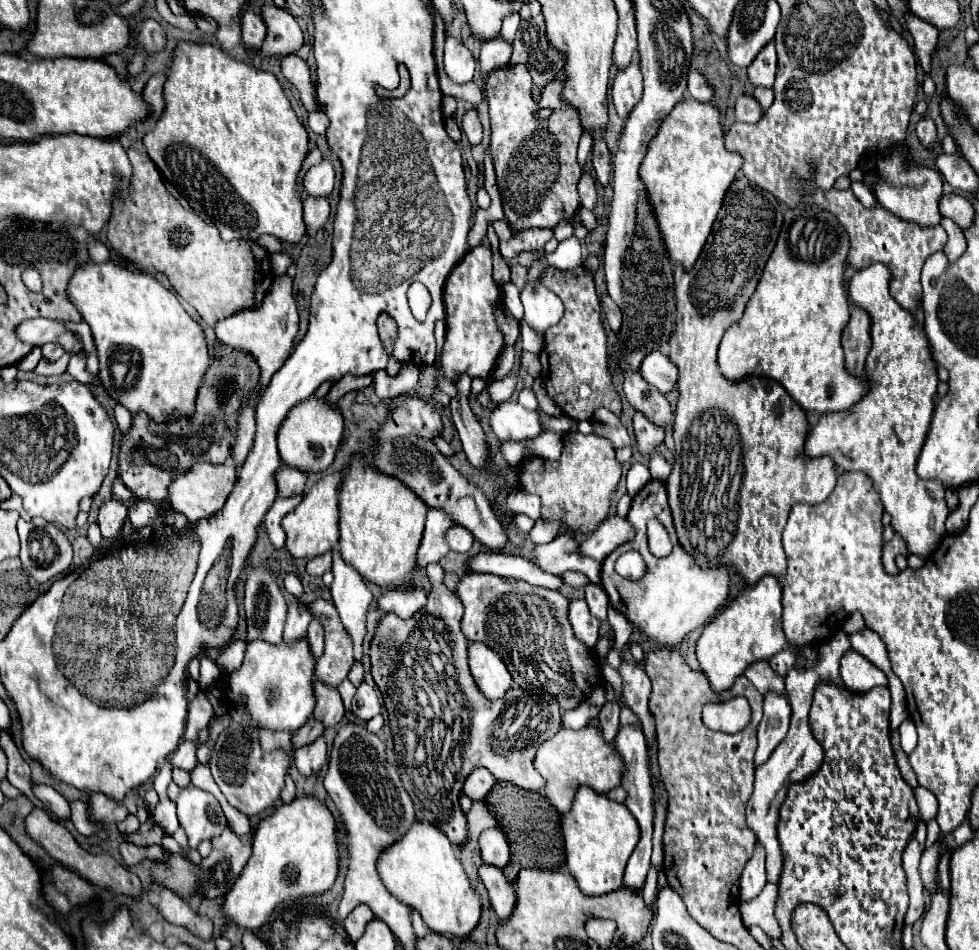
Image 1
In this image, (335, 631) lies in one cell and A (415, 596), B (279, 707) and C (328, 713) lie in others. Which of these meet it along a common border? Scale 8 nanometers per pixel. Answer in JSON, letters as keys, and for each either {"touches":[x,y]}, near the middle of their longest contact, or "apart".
{"A":"apart","B":{"touches":[314,667]},"C":{"touches":[326,681]}}

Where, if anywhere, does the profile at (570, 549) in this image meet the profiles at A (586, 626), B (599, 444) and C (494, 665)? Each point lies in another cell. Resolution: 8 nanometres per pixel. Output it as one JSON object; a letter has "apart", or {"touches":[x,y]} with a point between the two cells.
{"A":"apart","B":{"touches":[571,531]},"C":"apart"}

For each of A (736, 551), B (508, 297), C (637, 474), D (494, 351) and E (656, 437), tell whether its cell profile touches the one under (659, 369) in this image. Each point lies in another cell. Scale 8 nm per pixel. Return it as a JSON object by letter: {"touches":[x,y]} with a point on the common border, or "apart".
{"A":{"touches":[673,361]},"B":"apart","C":"apart","D":"apart","E":"apart"}

